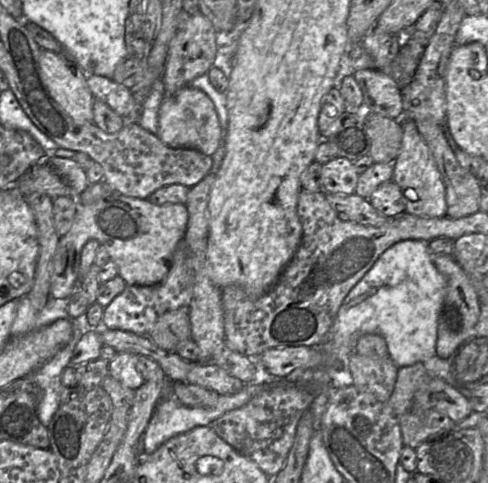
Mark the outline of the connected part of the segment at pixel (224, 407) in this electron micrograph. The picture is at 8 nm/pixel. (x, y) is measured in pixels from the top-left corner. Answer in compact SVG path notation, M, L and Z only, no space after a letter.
M247 384L243 387L241 391L237 393L229 394L229 395L219 395L219 399L216 405L213 407L208 407L208 408L187 407L187 406L182 405L174 397L161 400L159 404L157 405L155 412L153 413L151 420L149 421L149 424L144 432L144 437L142 438L142 441L141 441L141 448L139 450L140 463L141 463L141 452L143 452L145 455L151 455L165 442L167 442L169 439L177 435L189 432L190 430L196 427L199 427L199 426L210 426L210 424L214 420L221 417L226 412L239 408L242 405L244 405L244 403L249 401L255 395L255 393L259 391L259 389L260 388L256 387L254 384Z

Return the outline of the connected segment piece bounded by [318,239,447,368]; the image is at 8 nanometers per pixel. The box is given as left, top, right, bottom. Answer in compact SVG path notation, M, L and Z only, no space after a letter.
M415 239L399 241L386 249L350 290L334 319L327 341L318 346L328 353L337 354L337 359L347 365L347 359L355 351L355 345L360 336L379 334L385 339L388 353L399 368L424 362L437 355L438 320L446 291L446 278L433 263L428 242Z

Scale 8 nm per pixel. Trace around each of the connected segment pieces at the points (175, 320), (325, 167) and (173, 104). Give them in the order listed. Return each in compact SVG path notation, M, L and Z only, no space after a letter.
M179 308L161 315L148 337L161 349L175 352L180 342L192 339L188 308Z
M335 157L322 165L320 186L325 193L355 193L359 174L351 160Z
M187 85L173 94L166 95L158 112L156 136L173 148L192 148L212 156L220 145L222 129L214 103L202 90Z

